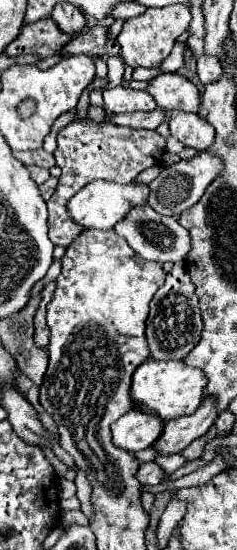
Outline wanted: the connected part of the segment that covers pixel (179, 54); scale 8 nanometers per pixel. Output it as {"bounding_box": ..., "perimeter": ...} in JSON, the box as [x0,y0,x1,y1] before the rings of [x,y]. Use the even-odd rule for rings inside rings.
{"bounding_box":[161,41,187,71],"perimeter":[[[177,41],[175,43],[175,47],[173,47],[173,51],[171,51],[171,55],[161,63],[161,69],[163,71],[179,71],[181,67],[183,67],[183,57],[185,57],[185,49],[187,49],[187,43],[181,43],[181,41]]]}

